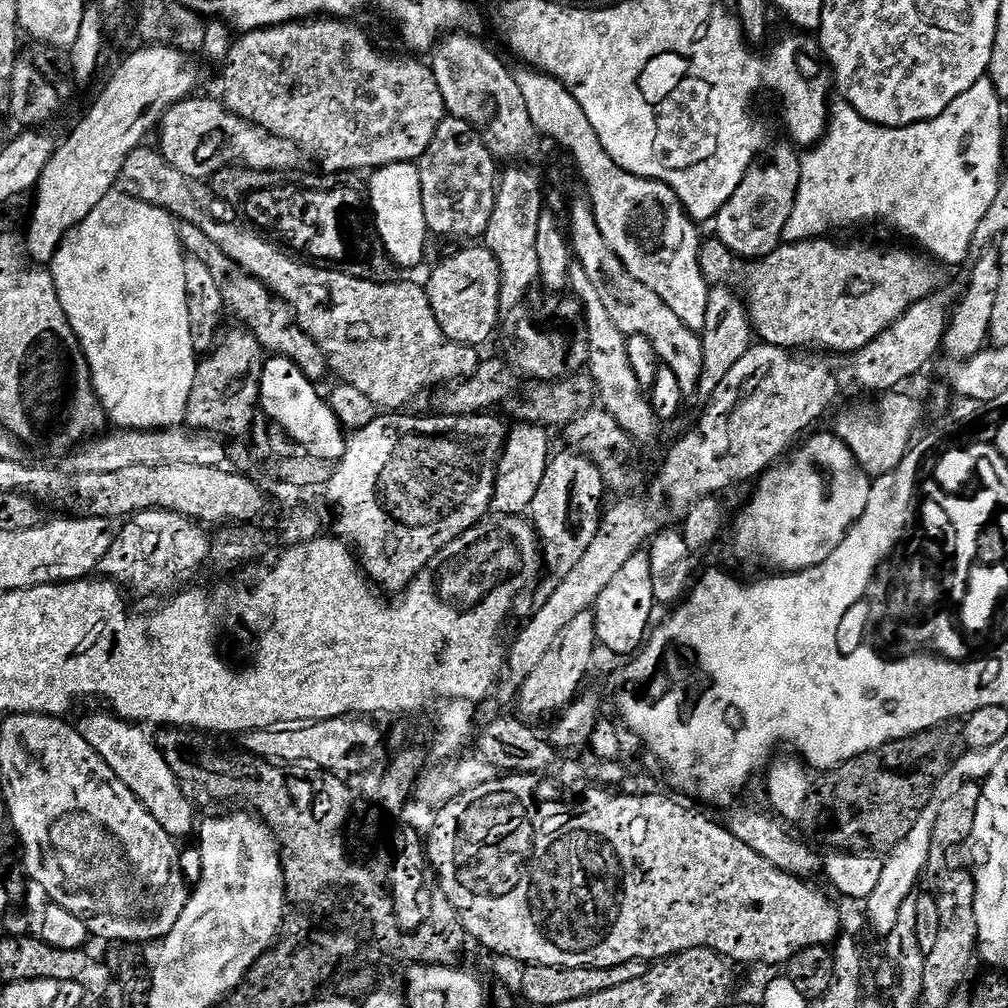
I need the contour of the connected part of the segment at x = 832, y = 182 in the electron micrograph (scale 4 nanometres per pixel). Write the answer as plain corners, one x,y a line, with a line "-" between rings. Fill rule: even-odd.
985,78
974,82
970,90
966,90
942,114
938,114
932,120
924,120
920,124
911,124
905,128
887,128
881,124
870,122
850,106
850,102
843,98
836,98
828,106
828,128
824,132
819,144
811,150
803,153
800,165
802,166
802,178
798,182
798,198
794,202
794,210
790,214
790,222
786,222
783,243
797,244
803,240
814,240
824,238
829,235
831,228
840,228
846,224
860,224
863,220
885,220
892,228
897,228
904,236
909,236
912,240
917,240
929,257
941,260
944,264
960,264
972,252
971,240
978,224
985,217
990,209
990,204
998,195
998,190
1002,177
1000,163
1004,160
1004,112
1002,109
1000,95
994,90
991,80

